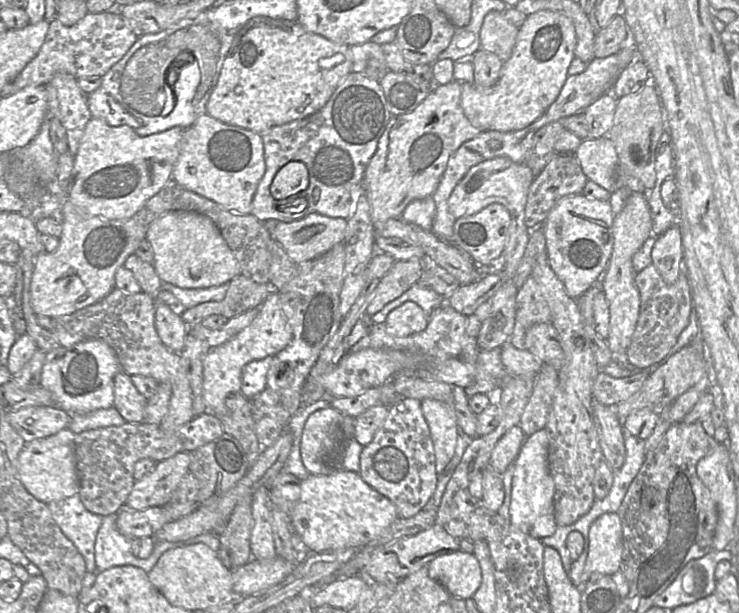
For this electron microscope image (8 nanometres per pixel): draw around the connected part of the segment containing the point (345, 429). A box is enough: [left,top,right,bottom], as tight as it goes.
[300,407,353,475]

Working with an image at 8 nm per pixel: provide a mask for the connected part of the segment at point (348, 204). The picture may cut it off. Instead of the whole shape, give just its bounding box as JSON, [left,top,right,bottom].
[251,71,392,223]

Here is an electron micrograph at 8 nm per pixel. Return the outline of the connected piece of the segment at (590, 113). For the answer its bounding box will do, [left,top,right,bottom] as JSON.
[584,92,617,139]

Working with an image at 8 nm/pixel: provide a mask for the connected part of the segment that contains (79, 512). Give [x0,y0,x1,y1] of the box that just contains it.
[48,495,103,572]

